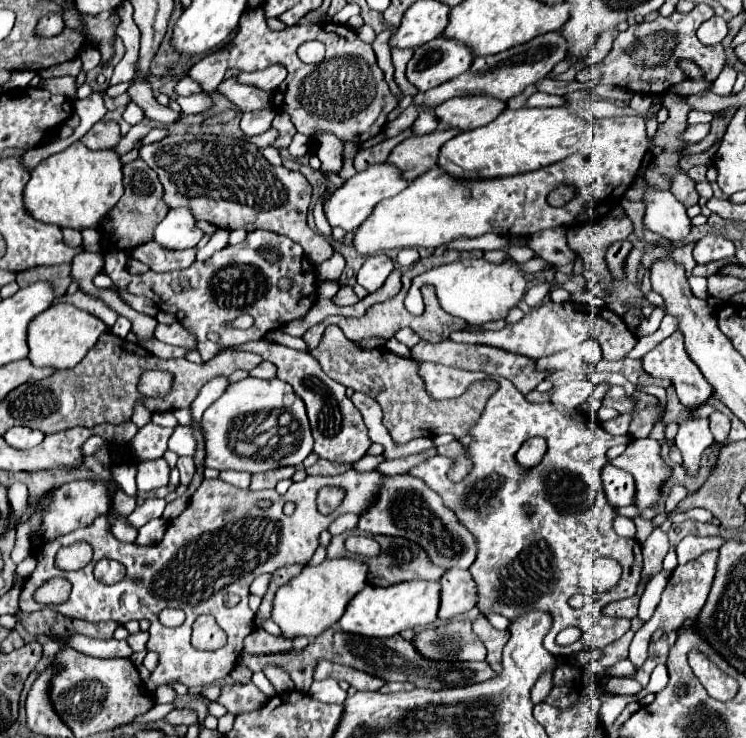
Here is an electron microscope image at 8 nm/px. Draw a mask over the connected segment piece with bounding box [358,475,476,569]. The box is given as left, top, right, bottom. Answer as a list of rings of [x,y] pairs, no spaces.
[[[394,475],[384,479],[384,489],[376,503],[360,517],[358,529],[370,535],[390,535],[390,537],[406,537],[416,545],[426,549],[426,555],[434,565],[442,565],[444,569],[468,567],[476,559],[476,543],[474,537],[466,531],[462,523],[458,523],[456,515],[444,507],[438,493],[426,487],[424,481],[408,475]]]

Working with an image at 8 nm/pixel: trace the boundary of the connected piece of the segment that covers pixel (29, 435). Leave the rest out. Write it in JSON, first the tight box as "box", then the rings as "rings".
{"box":[2,427,44,449],"rings":[[[12,427],[2,437],[14,449],[30,449],[30,447],[36,447],[38,443],[42,443],[42,439],[44,439],[44,435],[40,431],[28,429],[28,427]]]}

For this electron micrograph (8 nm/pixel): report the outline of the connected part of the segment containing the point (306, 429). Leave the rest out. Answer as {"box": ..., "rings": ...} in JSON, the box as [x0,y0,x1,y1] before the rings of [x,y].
{"box":[202,377,312,473],"rings":[[[246,377],[242,381],[230,383],[224,395],[212,403],[204,417],[202,417],[202,427],[206,435],[206,467],[226,471],[248,471],[248,473],[262,473],[278,467],[298,467],[310,453],[312,453],[312,433],[310,433],[310,423],[306,417],[304,401],[294,393],[292,385],[286,381],[274,377],[274,379],[256,379],[256,377]]]}

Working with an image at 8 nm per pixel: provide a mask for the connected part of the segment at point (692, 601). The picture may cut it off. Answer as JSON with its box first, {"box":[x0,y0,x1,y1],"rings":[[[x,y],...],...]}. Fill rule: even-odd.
{"box":[630,549,719,667],"rings":[[[714,549],[714,553],[704,553],[700,559],[694,559],[694,561],[688,561],[686,565],[678,565],[670,577],[670,583],[666,585],[666,589],[662,591],[662,599],[652,615],[650,621],[644,623],[644,627],[640,631],[636,631],[634,639],[632,639],[632,645],[630,645],[630,659],[636,667],[642,667],[644,659],[646,659],[646,649],[648,649],[648,639],[650,635],[656,631],[656,629],[662,629],[662,631],[678,631],[684,621],[688,619],[694,619],[700,609],[704,607],[706,603],[706,597],[710,593],[710,587],[712,587],[712,579],[714,579],[714,573],[716,573],[716,561],[718,561],[719,552]]]}

